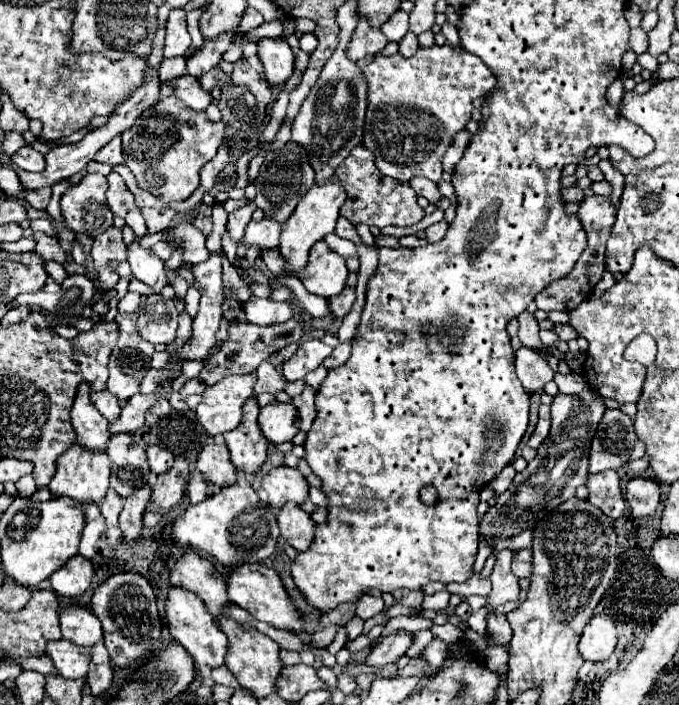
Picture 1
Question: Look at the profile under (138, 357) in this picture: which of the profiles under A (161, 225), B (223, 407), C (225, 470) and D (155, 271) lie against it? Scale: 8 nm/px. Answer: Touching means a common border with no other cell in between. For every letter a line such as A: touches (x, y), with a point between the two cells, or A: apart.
A: apart
B: apart
C: apart
D: apart

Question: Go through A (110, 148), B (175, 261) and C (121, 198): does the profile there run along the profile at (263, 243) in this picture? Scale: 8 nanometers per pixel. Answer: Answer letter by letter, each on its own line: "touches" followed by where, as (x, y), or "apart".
A: apart
B: apart
C: apart

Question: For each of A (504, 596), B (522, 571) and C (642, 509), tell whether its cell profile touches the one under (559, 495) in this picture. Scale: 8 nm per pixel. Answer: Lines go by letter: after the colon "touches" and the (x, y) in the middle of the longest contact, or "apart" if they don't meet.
A: touches (504, 549)
B: touches (521, 549)
C: apart

